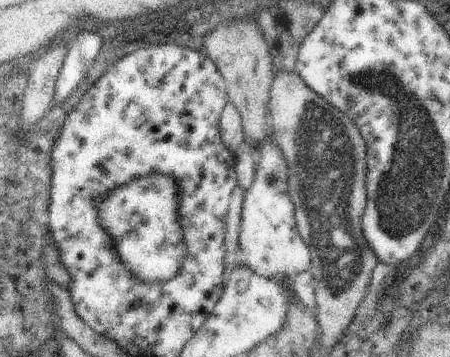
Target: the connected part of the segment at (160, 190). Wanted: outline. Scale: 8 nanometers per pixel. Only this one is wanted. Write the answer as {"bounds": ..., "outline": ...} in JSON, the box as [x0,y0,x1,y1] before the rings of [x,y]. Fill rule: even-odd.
{"bounds":[97,173,187,283],"outline":[[[149,173],[119,185],[97,205],[100,225],[111,237],[113,248],[123,266],[141,282],[164,283],[180,270],[187,256],[183,227],[179,216],[179,189],[169,175]]]}

